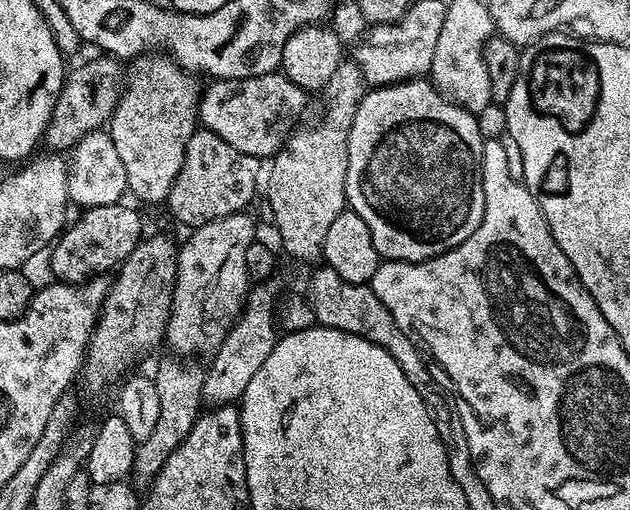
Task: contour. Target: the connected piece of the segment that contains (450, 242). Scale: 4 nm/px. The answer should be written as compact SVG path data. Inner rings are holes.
M426 79L402 81L398 85L380 85L371 88L363 95L354 120L352 120L351 137L348 139L348 167L346 179L346 204L353 209L364 223L368 223L368 231L372 235L372 243L376 247L379 258L387 261L426 261L430 257L439 257L452 247L464 243L476 227L484 219L484 183L482 182L482 142L478 118L454 104L450 98L438 92Z

